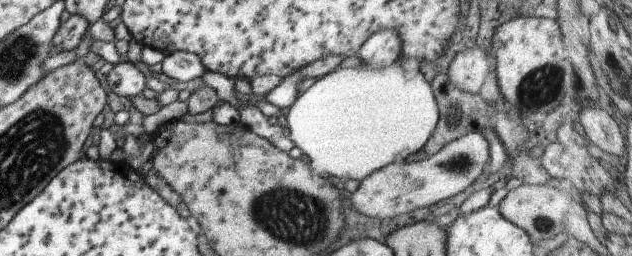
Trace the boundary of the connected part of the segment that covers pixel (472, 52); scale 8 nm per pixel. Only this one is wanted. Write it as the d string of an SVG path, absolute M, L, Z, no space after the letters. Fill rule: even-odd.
M474 44L452 57L446 77L456 89L476 95L492 67L495 67L495 61L491 52L484 53L484 49Z

